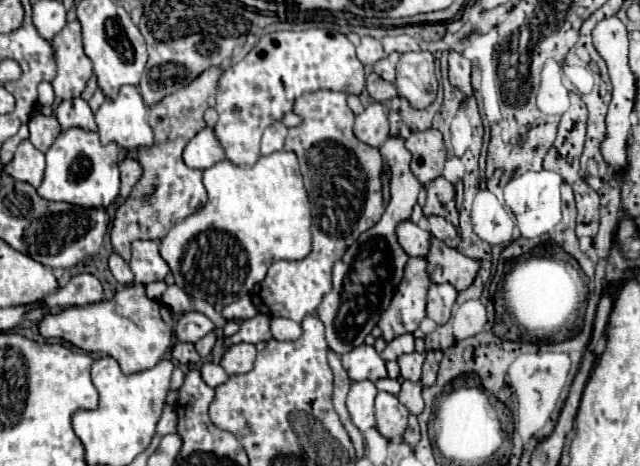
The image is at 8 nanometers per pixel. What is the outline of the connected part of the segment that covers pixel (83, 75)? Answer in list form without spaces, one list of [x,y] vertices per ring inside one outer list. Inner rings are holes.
[[[78,20],[68,22],[54,36],[52,42],[56,48],[56,64],[58,64],[58,74],[52,82],[54,94],[60,100],[78,98],[88,78],[92,76],[92,62],[82,48],[80,22]]]

